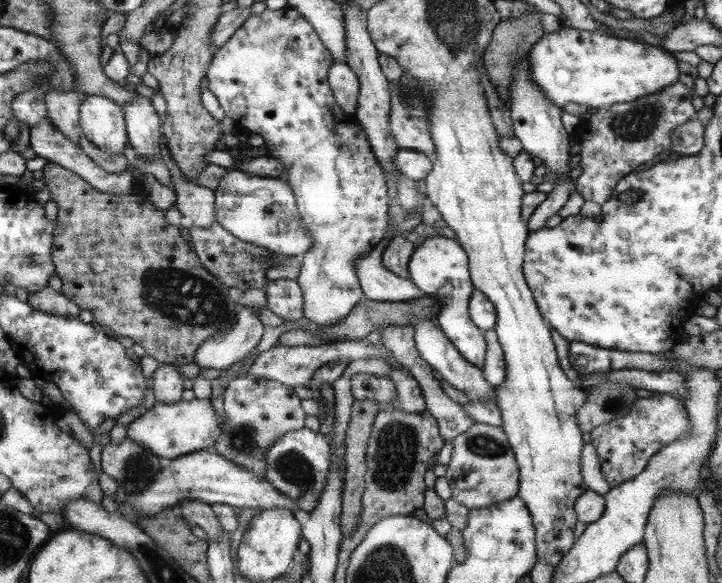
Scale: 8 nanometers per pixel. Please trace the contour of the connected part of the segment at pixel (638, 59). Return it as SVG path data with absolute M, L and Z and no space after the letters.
M566 26L558 32L546 33L531 48L528 61L535 86L560 109L571 102L597 109L634 102L637 98L659 93L667 86L674 85L680 74L675 56L666 50L660 50L644 41L632 41L600 31L578 30Z

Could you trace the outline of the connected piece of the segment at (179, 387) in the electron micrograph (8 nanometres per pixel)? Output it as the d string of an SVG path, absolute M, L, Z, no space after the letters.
M162 364L153 372L152 389L156 395L156 403L180 403L184 391L184 376L180 375L178 366Z

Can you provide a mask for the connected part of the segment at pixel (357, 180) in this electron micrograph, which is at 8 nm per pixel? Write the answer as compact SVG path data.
M290 6L280 10L265 9L260 14L251 14L243 23L235 34L230 37L224 46L219 47L216 51L215 59L211 62L211 66L207 72L208 88L210 92L216 96L220 106L224 109L225 116L232 118L235 122L236 128L243 128L245 132L251 134L260 134L265 140L268 156L277 158L285 168L283 176L280 179L290 183L291 189L295 193L297 199L297 206L299 213L314 237L314 245L304 255L300 256L302 264L300 264L300 274L298 274L298 285L302 290L304 296L304 318L309 322L314 322L319 326L336 326L348 316L352 309L360 302L368 300L364 295L362 284L359 282L358 271L356 270L356 263L359 259L370 253L375 249L382 238L387 236L390 229L390 187L387 185L387 176L384 174L383 167L379 165L375 158L375 153L371 149L367 134L361 129L361 126L356 122L354 115L348 114L344 111L339 103L336 102L334 92L330 85L330 70L335 64L331 52L326 46L322 45L322 41L318 37L312 24L297 11Z

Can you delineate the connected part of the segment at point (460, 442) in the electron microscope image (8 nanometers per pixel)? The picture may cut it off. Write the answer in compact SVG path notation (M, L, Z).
M476 423L453 438L453 451L443 476L452 488L452 499L468 510L504 502L519 494L519 463L506 431L499 426Z

